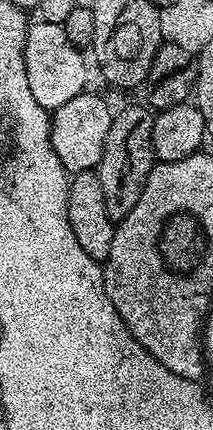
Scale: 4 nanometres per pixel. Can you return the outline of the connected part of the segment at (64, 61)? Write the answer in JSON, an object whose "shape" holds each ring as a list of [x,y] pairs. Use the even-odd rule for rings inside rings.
{"shape":[[[33,21],[25,36],[25,68],[29,74],[31,97],[52,113],[59,110],[71,97],[82,94],[85,87],[85,59],[82,48],[67,41],[67,33],[60,23]]]}

